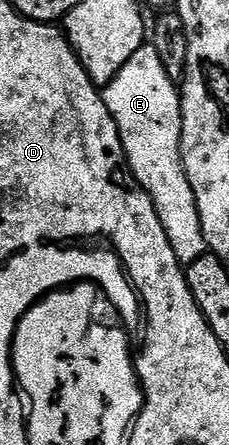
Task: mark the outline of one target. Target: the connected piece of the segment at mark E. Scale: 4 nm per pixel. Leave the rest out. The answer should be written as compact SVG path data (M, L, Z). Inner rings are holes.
M144 45L136 49L132 57L128 57L124 69L120 69L120 73L116 73L114 80L101 88L101 92L108 113L112 113L116 121L116 129L124 145L130 172L150 194L150 200L160 217L160 225L164 225L164 233L168 233L168 245L172 245L172 253L176 253L179 263L189 265L201 255L207 254L208 248L204 229L200 225L196 197L192 193L192 185L188 185L188 177L182 164L182 96L179 84L172 77L168 77L168 69L164 69L160 53L156 53L154 46Z

